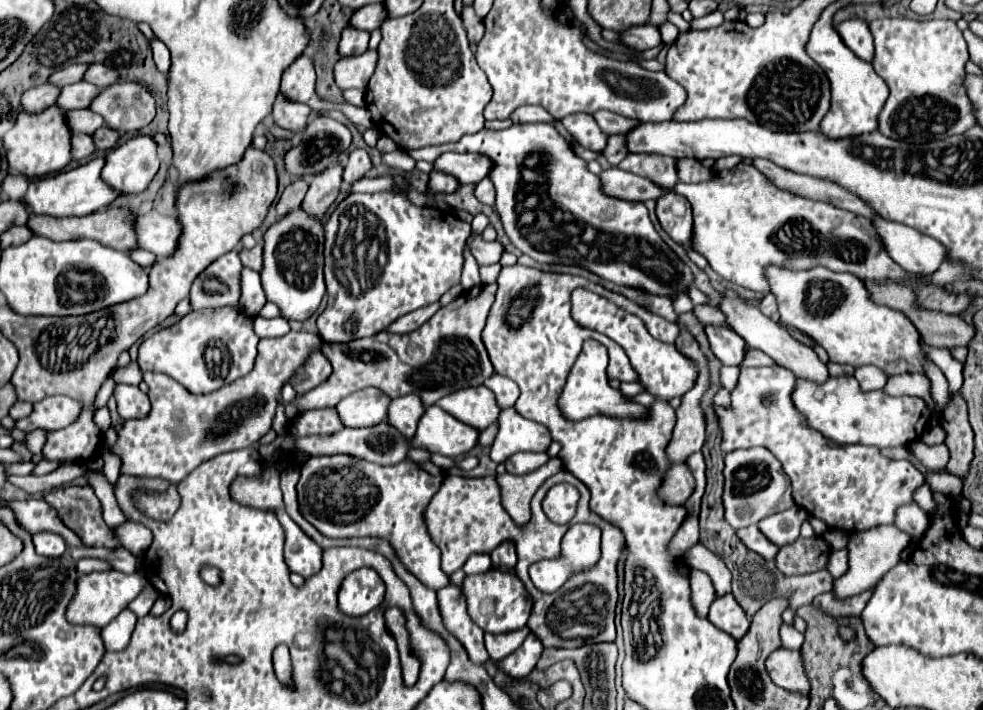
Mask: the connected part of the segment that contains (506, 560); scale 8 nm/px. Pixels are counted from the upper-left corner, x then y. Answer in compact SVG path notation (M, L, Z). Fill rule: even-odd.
M502 542L492 554L492 564L494 566L504 566L504 568L514 568L516 564L516 552L514 552L514 544L510 542Z

